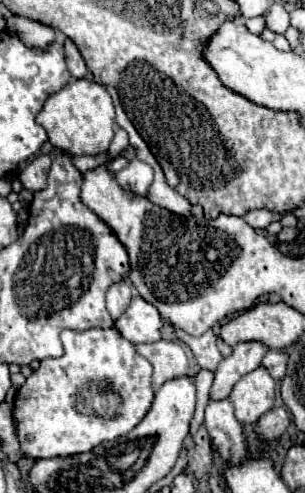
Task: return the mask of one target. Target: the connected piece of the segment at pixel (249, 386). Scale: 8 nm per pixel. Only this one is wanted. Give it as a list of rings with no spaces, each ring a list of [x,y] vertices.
[[[265,367],[247,373],[231,391],[235,417],[241,423],[257,423],[275,403],[277,383]]]

